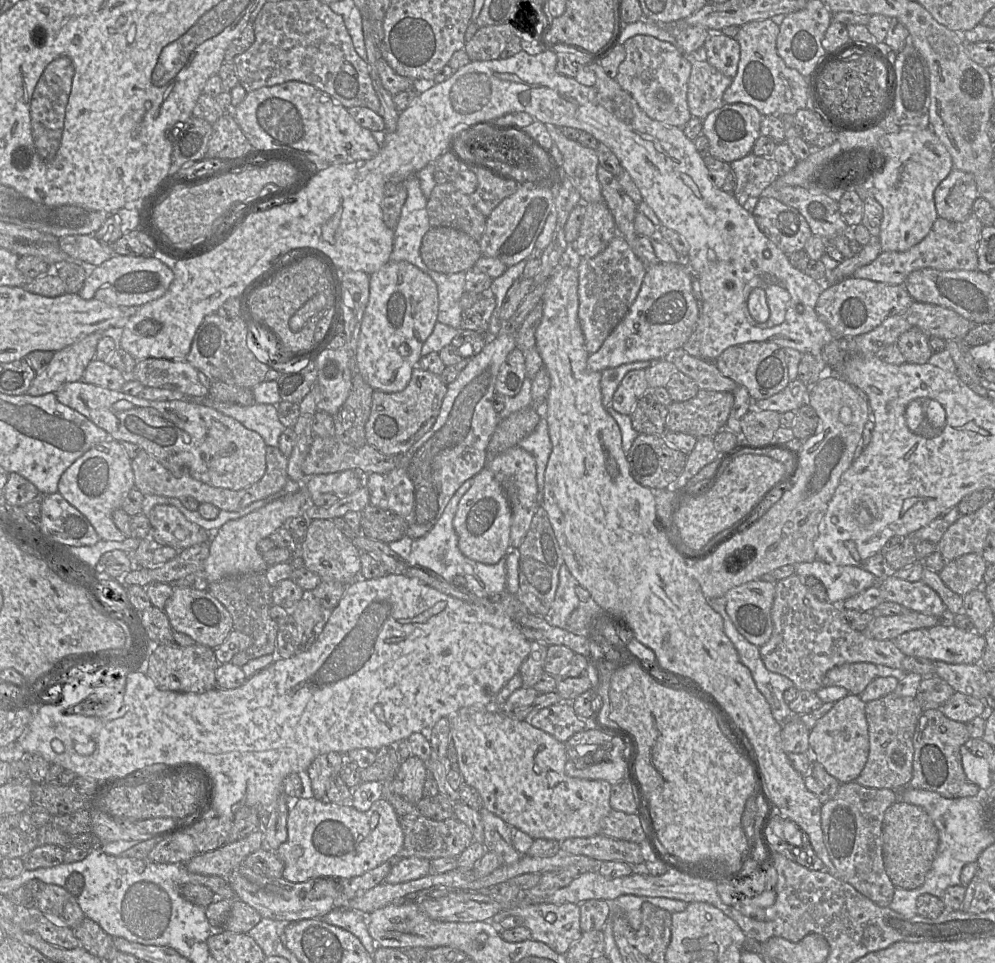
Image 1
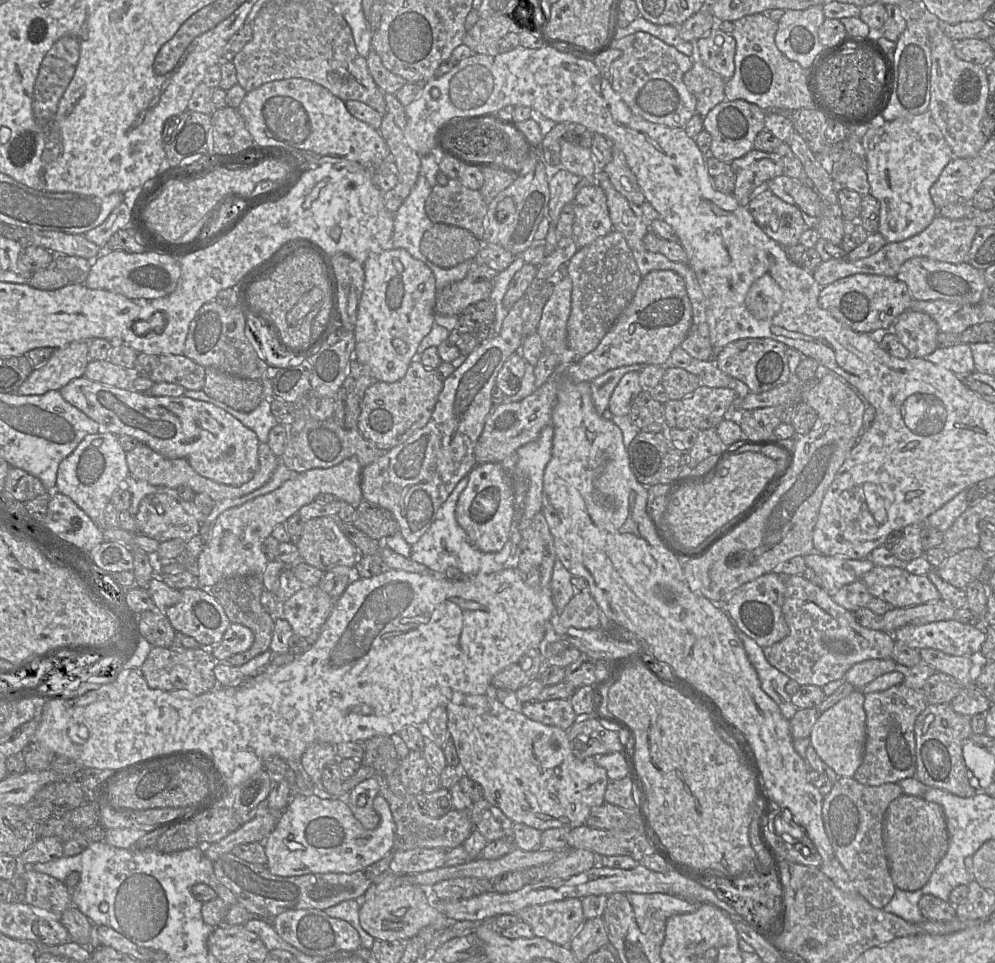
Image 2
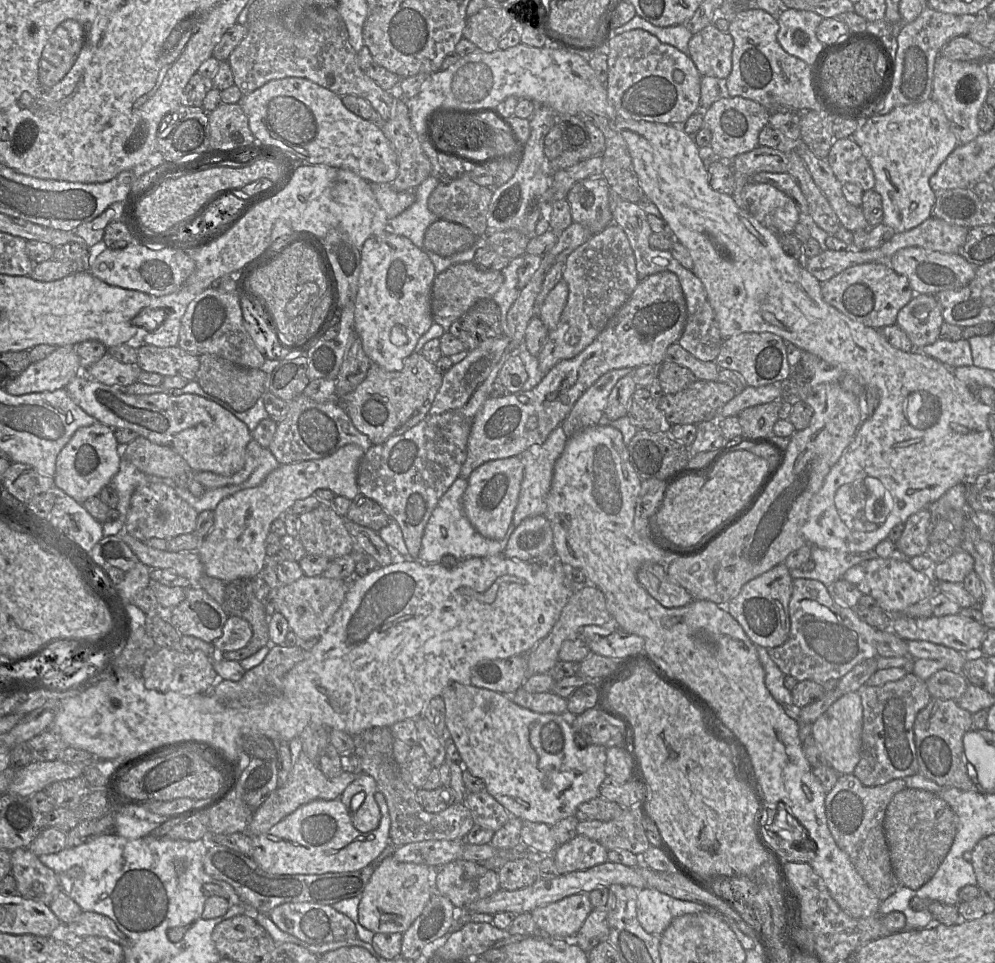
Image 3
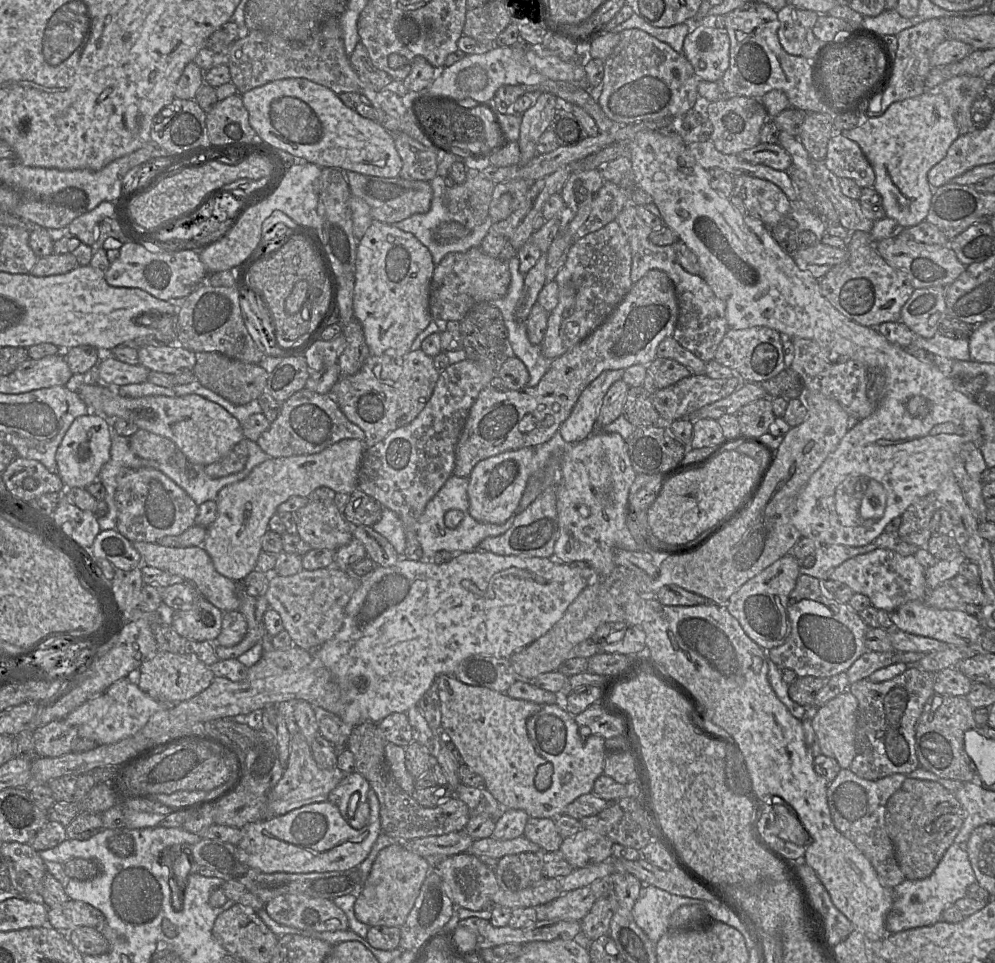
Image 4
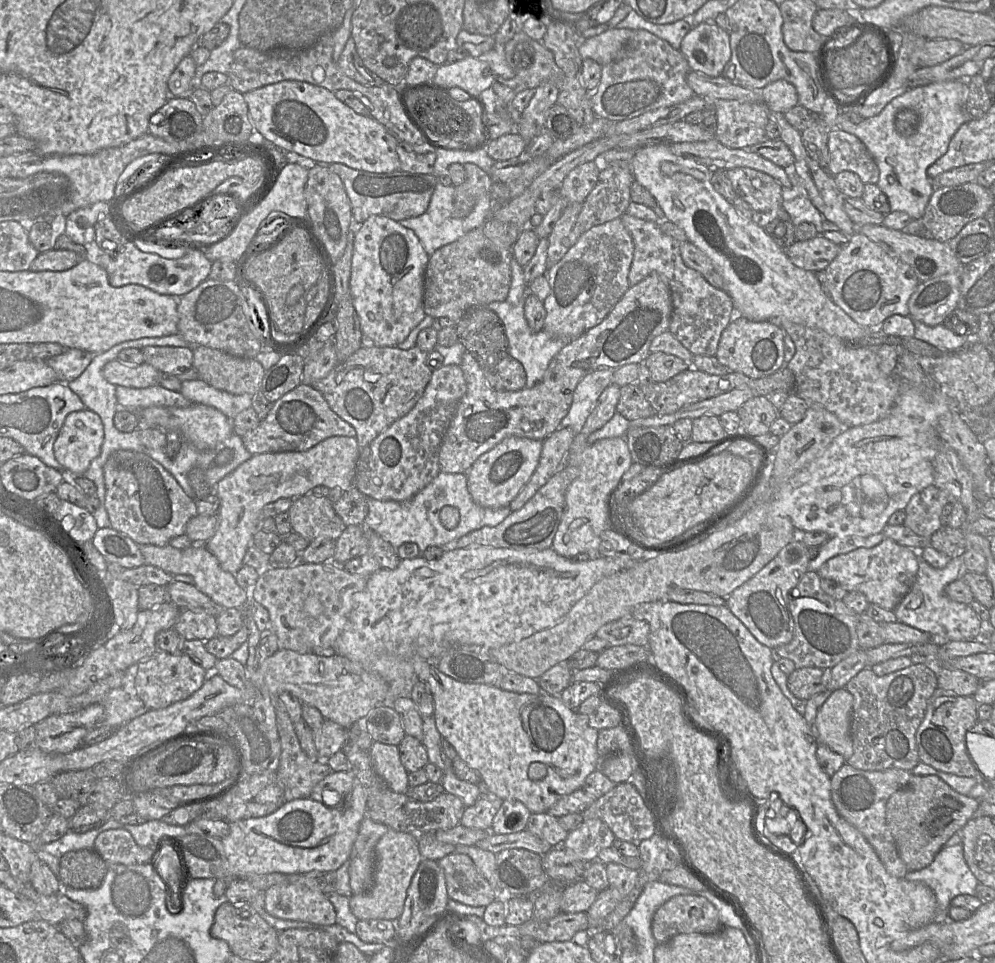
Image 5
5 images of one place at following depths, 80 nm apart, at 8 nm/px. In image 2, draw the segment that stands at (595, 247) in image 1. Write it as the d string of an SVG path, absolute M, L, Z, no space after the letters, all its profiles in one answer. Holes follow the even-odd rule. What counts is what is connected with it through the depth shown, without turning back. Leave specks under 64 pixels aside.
M596 182L584 184L571 204L575 213L572 237L579 249L613 230L606 195Z

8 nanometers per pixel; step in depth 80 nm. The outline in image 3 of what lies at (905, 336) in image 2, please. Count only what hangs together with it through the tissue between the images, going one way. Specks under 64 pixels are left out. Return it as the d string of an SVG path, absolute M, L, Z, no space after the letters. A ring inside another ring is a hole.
M914 294L912 300L898 312L896 320L896 324L904 330L915 348L933 344L939 338L943 323L941 304L931 294Z

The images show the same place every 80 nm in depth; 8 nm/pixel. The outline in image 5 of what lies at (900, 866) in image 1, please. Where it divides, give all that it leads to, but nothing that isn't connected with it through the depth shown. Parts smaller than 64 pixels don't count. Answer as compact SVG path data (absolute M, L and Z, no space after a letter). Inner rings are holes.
M912 775L908 783L893 793L886 803L886 822L896 842L899 855L908 871L927 867L937 853L945 846L947 840L976 814L979 801L960 794L935 775Z

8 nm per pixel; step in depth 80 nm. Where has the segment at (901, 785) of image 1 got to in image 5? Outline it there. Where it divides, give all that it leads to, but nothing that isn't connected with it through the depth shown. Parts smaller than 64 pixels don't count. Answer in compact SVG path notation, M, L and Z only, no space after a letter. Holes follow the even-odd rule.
M911 664L884 676L876 675L870 667L865 667L858 672L845 686L853 696L850 724L853 754L846 763L865 771L883 771L892 768L911 771L920 762L916 731L925 716L928 699L936 688L938 688L936 668L930 664Z

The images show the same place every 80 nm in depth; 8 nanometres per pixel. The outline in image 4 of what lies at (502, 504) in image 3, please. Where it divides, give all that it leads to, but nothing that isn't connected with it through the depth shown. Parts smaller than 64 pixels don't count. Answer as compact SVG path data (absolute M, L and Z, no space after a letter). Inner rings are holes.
M534 448L505 451L479 461L468 478L470 515L482 523L502 524L515 512L533 473Z

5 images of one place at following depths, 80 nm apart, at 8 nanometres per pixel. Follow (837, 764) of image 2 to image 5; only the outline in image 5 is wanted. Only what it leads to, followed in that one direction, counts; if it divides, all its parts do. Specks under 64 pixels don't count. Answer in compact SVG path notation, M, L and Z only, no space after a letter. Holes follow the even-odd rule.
M845 688L831 693L816 716L819 744L825 744L845 760L853 754L850 724L853 712L853 696Z

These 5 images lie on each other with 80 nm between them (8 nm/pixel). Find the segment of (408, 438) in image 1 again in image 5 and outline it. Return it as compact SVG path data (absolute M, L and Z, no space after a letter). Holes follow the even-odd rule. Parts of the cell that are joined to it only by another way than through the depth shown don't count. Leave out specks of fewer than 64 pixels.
M363 345L344 362L339 362L327 377L312 384L320 391L330 408L343 420L351 424L357 432L357 442L362 449L395 421L407 415L422 397L432 377L428 365L428 355L417 345L411 349L399 347L379 347Z

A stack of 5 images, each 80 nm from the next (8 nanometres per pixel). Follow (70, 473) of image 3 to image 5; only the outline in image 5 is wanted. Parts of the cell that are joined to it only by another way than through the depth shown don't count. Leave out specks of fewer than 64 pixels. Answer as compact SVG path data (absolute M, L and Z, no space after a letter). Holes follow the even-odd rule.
M86 408L67 415L54 442L54 455L57 461L73 476L84 477L83 474L91 462L100 455L103 442L104 426L102 420L98 414Z

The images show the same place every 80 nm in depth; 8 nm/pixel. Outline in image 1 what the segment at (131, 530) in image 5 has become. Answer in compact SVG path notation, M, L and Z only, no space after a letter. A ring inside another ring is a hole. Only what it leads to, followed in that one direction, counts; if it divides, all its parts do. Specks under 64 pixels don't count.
M173 505L154 506L148 519L151 525L151 537L160 546L171 546L181 551L196 544L210 542L210 533L187 520Z

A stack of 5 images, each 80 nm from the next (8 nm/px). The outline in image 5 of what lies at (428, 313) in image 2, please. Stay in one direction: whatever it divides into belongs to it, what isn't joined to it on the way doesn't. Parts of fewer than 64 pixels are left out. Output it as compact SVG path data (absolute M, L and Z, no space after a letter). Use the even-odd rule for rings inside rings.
M370 216L354 236L350 295L360 319L363 345L398 347L425 318L424 280L429 255L416 234L390 218Z

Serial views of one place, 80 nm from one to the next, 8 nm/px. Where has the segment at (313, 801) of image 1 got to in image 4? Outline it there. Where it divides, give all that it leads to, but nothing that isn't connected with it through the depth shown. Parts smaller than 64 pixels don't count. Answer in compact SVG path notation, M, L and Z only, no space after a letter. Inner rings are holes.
M368 792L370 819L362 829L355 829L330 802L306 804L284 815L251 822L241 828L242 839L236 846L239 859L264 873L309 873L345 871L358 867L369 855L382 833L380 803L375 792Z

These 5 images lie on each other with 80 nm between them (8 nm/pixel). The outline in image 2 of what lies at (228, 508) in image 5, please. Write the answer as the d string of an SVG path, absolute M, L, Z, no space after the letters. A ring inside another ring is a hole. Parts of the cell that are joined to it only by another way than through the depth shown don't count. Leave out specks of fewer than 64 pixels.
M348 458L330 468L315 468L299 473L284 482L278 489L225 510L213 524L211 537L198 556L194 574L200 587L210 589L221 580L233 577L260 576L264 572L268 558L262 550L264 540L274 528L300 508L316 500L321 493L329 493L356 508L363 500L361 491L362 466L355 458Z

